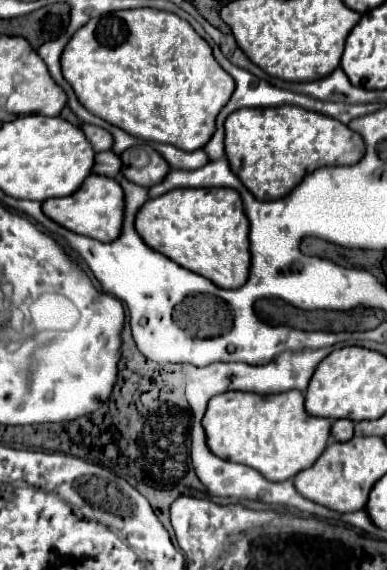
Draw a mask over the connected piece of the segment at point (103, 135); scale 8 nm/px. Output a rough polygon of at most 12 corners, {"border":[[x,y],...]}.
{"border":[[82,125],[96,151],[112,149],[114,141],[106,129]]}

